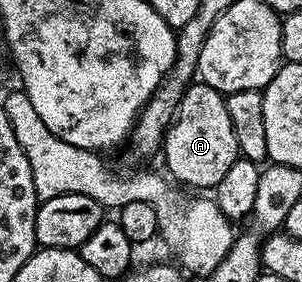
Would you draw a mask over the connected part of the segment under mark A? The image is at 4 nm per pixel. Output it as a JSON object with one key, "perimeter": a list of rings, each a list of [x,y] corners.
{"perimeter":[[[193,81],[180,97],[176,116],[168,131],[164,133],[162,155],[168,165],[167,173],[177,183],[185,182],[188,186],[197,186],[197,191],[211,191],[226,176],[230,164],[240,157],[238,136],[234,136],[234,124],[226,113],[225,95],[219,94],[204,82]]]}

